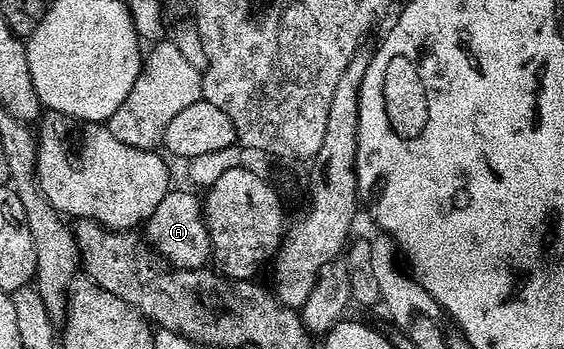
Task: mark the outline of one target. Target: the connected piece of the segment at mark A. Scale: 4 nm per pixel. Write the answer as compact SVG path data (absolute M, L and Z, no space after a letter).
M170 189L167 197L159 201L155 213L143 224L143 235L148 244L170 268L179 270L199 270L208 268L211 263L213 246L209 230L205 224L202 200L196 190L177 191Z

